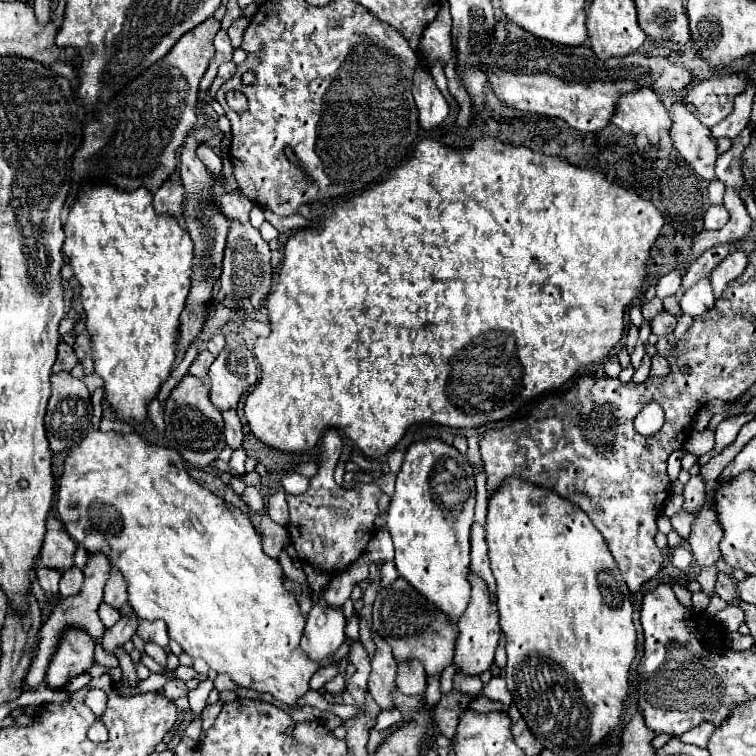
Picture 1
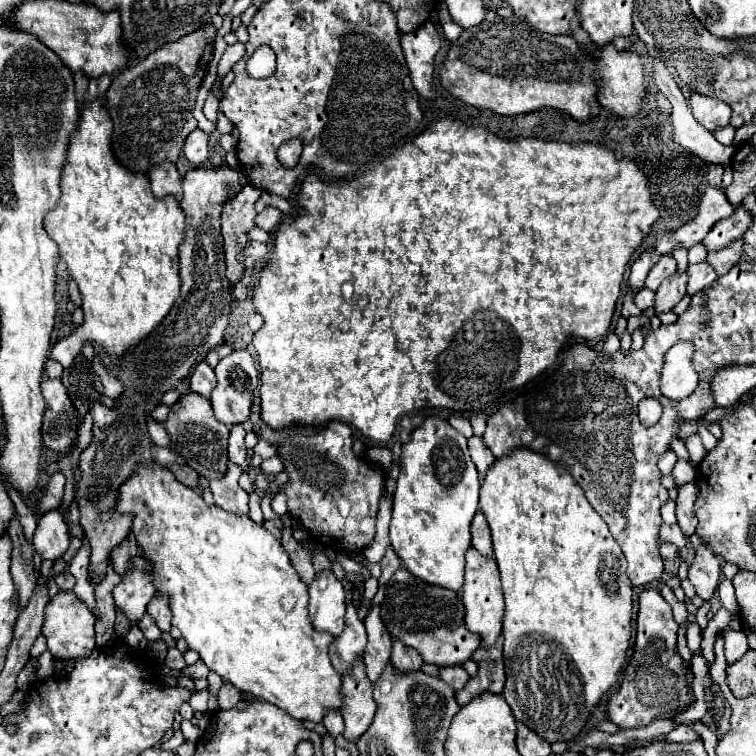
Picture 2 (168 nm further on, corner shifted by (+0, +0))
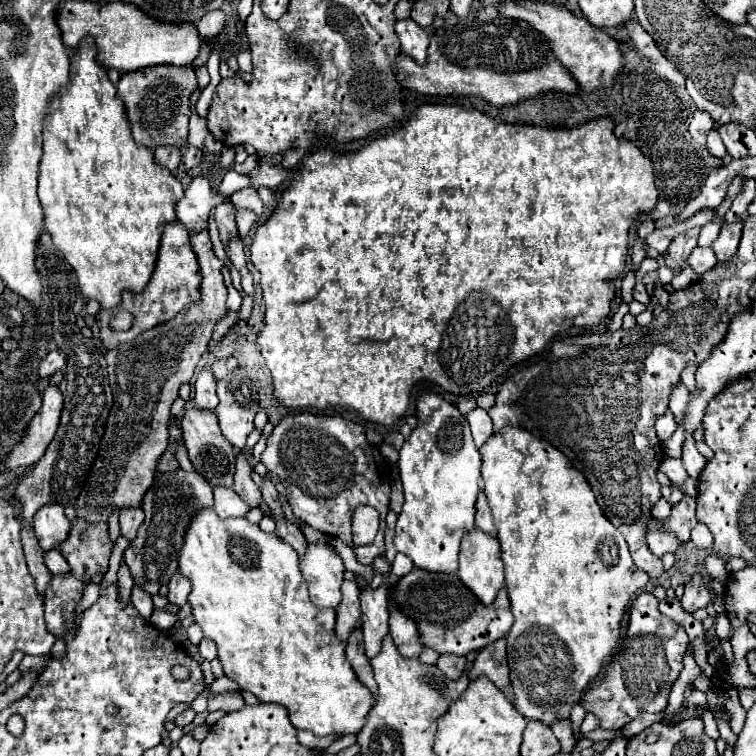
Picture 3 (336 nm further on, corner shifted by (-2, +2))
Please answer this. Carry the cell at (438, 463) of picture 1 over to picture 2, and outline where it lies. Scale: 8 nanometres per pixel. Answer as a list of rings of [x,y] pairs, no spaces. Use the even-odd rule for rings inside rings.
[[[430,417],[412,433],[412,441],[402,447],[390,541],[414,577],[462,593],[464,555],[470,549],[470,523],[478,509],[478,489],[478,471],[468,455],[464,435],[438,417]]]

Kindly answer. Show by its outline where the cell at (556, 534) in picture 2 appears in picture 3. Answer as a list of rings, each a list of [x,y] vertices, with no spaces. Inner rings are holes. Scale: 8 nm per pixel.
[[[506,425],[504,429],[500,429],[500,433],[492,433],[492,437],[480,447],[480,455],[482,455],[482,479],[484,479],[484,493],[488,497],[488,503],[492,507],[492,515],[494,515],[494,523],[498,527],[498,541],[502,547],[502,561],[504,561],[504,569],[506,569],[506,589],[512,601],[512,613],[514,613],[514,625],[512,631],[508,635],[508,665],[510,665],[510,683],[512,683],[512,691],[514,691],[514,707],[528,719],[540,719],[546,725],[552,723],[552,719],[562,717],[568,719],[570,717],[570,709],[580,701],[582,691],[596,679],[596,675],[600,673],[604,661],[616,647],[618,643],[618,633],[620,633],[620,621],[624,615],[624,609],[628,605],[628,601],[632,599],[632,595],[640,589],[646,587],[650,583],[650,577],[640,571],[628,551],[628,545],[624,541],[624,537],[620,535],[620,531],[604,517],[600,505],[594,499],[594,493],[588,485],[588,481],[584,479],[584,475],[574,469],[570,465],[570,459],[560,453],[556,447],[552,447],[548,441],[542,441],[538,437],[534,437],[532,433],[528,433],[522,427],[516,425]]]

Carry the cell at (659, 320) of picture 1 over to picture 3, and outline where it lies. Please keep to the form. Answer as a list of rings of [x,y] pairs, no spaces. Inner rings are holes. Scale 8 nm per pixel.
[[[690,229],[690,231],[680,233],[680,235],[676,235],[676,237],[672,239],[672,243],[670,243],[670,247],[668,247],[670,253],[668,253],[668,257],[666,257],[666,265],[668,265],[670,269],[674,269],[676,263],[680,263],[680,265],[684,267],[686,257],[688,257],[690,251],[696,247],[698,233],[700,233],[700,229]]]

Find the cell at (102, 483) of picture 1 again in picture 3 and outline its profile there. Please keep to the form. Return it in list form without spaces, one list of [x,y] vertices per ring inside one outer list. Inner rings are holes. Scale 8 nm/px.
[[[208,509],[192,519],[178,565],[180,573],[192,581],[188,601],[192,603],[194,619],[204,635],[218,645],[218,659],[228,679],[236,681],[242,691],[254,693],[260,703],[284,705],[290,723],[296,729],[312,731],[316,737],[356,735],[364,727],[374,695],[358,681],[346,661],[346,643],[334,633],[334,609],[320,609],[308,599],[308,585],[298,571],[298,553],[290,545],[242,517],[220,519],[214,509]]]

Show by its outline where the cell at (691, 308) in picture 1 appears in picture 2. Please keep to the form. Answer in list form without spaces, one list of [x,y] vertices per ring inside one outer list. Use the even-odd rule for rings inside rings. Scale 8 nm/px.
[[[706,261],[696,263],[696,265],[688,265],[688,295],[694,297],[702,289],[708,289],[716,281],[716,277],[718,275],[714,273],[714,269]]]

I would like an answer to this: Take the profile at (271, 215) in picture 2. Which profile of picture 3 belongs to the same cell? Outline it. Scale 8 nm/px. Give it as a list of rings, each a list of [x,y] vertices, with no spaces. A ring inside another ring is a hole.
[[[246,187],[246,189],[240,189],[240,191],[232,193],[230,201],[232,201],[234,205],[240,205],[240,207],[246,207],[246,209],[252,209],[256,215],[262,215],[262,211],[264,211],[264,203],[260,201],[256,189],[252,189],[252,187]]]

